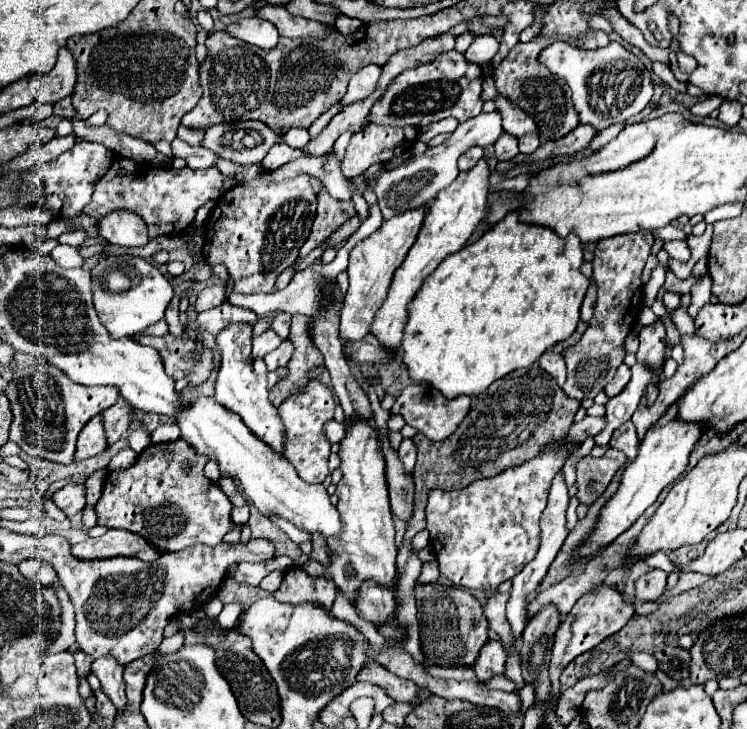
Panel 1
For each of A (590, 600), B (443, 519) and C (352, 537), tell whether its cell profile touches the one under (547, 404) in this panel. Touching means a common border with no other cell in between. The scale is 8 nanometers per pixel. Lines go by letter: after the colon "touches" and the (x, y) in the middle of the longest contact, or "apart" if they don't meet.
A: apart
B: touches (469, 484)
C: touches (397, 577)

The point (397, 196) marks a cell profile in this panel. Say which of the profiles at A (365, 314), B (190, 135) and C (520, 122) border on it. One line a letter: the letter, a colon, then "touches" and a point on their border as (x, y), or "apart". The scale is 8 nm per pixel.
A: touches (405, 210)
B: apart
C: touches (500, 120)

